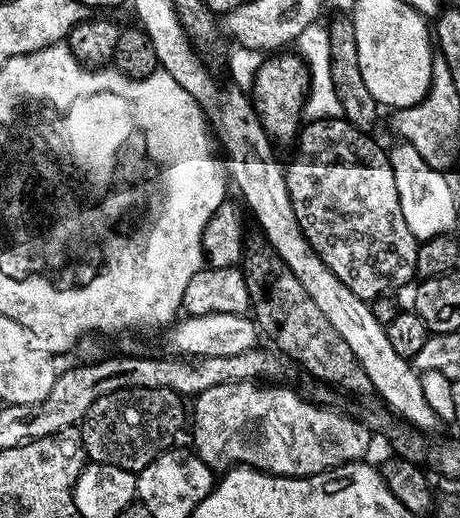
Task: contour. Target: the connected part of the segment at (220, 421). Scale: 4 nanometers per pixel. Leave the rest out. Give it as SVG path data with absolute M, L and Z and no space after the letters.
M244 381L244 382L232 382L231 384L215 384L215 388L207 388L207 392L203 392L202 394L196 395L192 399L191 402L191 426L193 422L193 446L192 449L195 451L197 457L202 458L206 464L209 465L209 469L214 472L224 472L235 466L250 466L252 470L262 470L264 474L278 474L279 476L283 476L284 478L306 478L307 476L311 476L312 474L322 474L324 470L334 470L337 466L345 466L348 462L360 462L362 459L366 457L365 453L369 450L369 430L364 426L361 422L356 422L355 419L352 418L349 414L340 414L340 409L334 408L332 406L316 406L313 402L308 402L307 399L302 398L300 393L296 389L293 390L284 390L281 386L269 386L273 384L262 384L260 381Z

